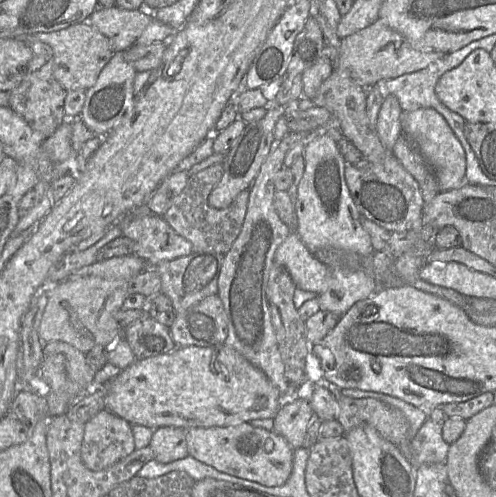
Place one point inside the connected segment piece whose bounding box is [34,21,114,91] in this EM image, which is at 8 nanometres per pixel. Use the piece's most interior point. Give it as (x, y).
(80, 52)

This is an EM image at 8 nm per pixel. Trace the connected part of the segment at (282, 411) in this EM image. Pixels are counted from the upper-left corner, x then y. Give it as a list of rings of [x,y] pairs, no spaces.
[[[293,397],[285,401],[274,417],[273,431],[283,436],[293,449],[302,446],[314,412],[310,401]]]

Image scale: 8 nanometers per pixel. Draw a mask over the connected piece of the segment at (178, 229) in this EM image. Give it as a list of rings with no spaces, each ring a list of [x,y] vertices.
[[[217,163],[190,176],[182,192],[174,199],[172,205],[163,215],[165,221],[177,234],[192,243],[193,252],[205,251],[225,254],[241,231],[250,189],[241,191],[226,208],[213,208],[208,203],[209,194],[220,181],[223,172],[223,164]]]

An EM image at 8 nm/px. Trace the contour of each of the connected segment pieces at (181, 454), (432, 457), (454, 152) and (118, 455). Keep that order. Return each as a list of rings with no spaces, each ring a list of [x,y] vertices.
[[[165,426],[154,430],[149,443],[154,459],[161,463],[169,463],[188,456],[186,429]]]
[[[429,418],[425,420],[410,442],[411,464],[415,467],[424,463],[446,463],[450,444],[442,437],[443,425]]]
[[[419,108],[403,112],[401,126],[402,133],[411,140],[426,162],[433,168],[440,192],[457,188],[465,182],[464,150],[445,119],[436,110]]]
[[[108,410],[84,424],[81,459],[92,471],[107,469],[135,450],[132,426]]]

